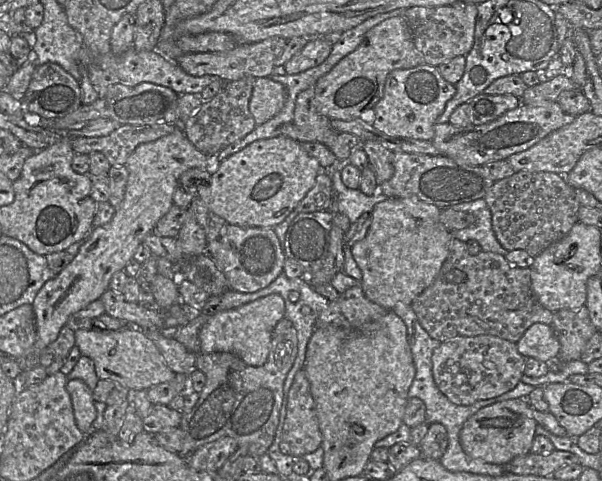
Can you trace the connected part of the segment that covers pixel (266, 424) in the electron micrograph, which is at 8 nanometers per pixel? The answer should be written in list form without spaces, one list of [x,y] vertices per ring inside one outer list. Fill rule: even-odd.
[[[284,317],[273,329],[269,355],[261,366],[247,365],[240,357],[229,352],[199,353],[195,368],[206,375],[206,384],[196,405],[188,413],[182,414],[179,427],[185,433],[185,440],[179,454],[189,457],[199,447],[225,436],[235,439],[238,447],[247,447],[249,455],[254,458],[267,453],[279,422],[284,382],[295,361],[297,349],[297,331],[293,323]]]

